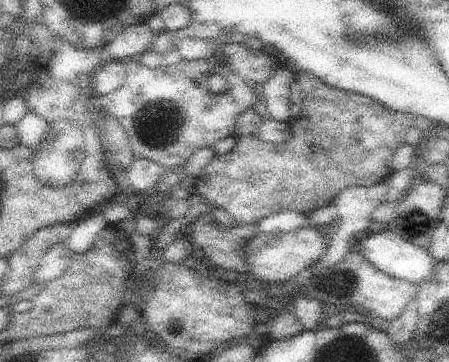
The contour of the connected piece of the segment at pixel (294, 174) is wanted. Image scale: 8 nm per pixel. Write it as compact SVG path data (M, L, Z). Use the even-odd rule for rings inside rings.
M313 73L298 75L302 75L304 101L301 116L294 125L290 124L291 134L286 141L277 144L262 141L257 134L263 122L262 117L254 109L249 109L238 118L235 150L214 157L195 177L197 194L208 199L210 205L217 205L228 211L236 219L237 225L257 225L265 217L284 210L307 215L317 207L333 203L338 194L348 186L372 187L379 181L388 181L394 172L391 168L394 154L407 143L406 131L414 126L416 118L413 114L396 113L366 95L326 85Z

